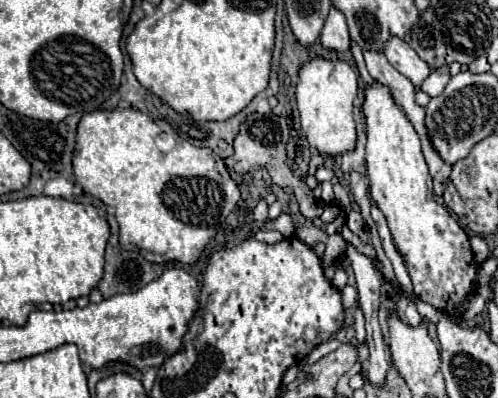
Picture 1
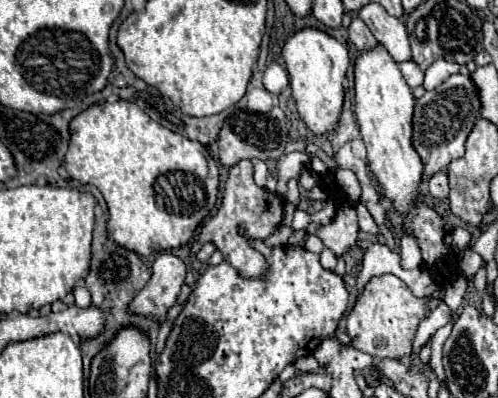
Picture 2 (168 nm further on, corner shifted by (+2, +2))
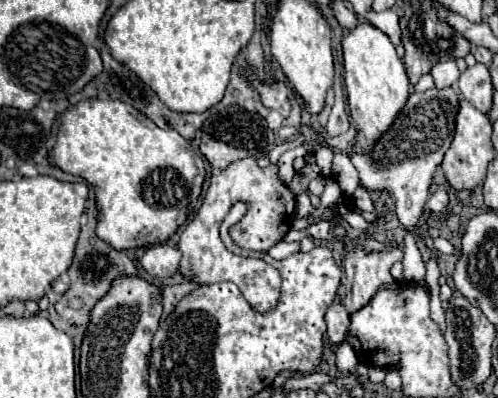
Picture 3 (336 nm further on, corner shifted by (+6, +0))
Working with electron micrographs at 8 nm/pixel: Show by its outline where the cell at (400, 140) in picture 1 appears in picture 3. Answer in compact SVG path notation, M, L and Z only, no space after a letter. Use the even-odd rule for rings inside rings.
M360 23L354 31L348 31L344 35L342 51L344 51L344 85L348 93L350 115L356 127L364 133L368 149L374 149L374 145L382 139L382 135L386 135L386 131L392 127L398 113L406 105L410 95L410 81L390 39L386 39L382 31L370 27L368 23Z

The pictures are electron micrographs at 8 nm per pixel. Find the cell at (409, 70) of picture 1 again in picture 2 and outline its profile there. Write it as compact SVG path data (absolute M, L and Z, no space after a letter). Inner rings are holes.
M368 3L358 11L358 17L368 25L372 35L388 49L396 63L408 61L410 57L410 43L404 21L398 17L388 15L388 11L380 3Z

